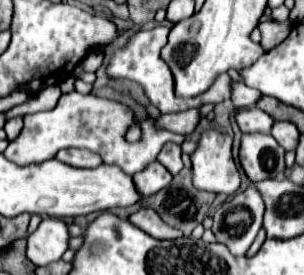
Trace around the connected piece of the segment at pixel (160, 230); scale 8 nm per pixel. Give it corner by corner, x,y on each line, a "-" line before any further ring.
149,207
139,209
137,213
133,213
133,215
129,217
129,221
131,221
135,227
143,229
145,233
149,233
151,237
155,237
155,239
177,239
177,237
183,235
183,233
179,233
179,229
171,229
171,225
167,225
167,223
155,213
155,209
149,209

